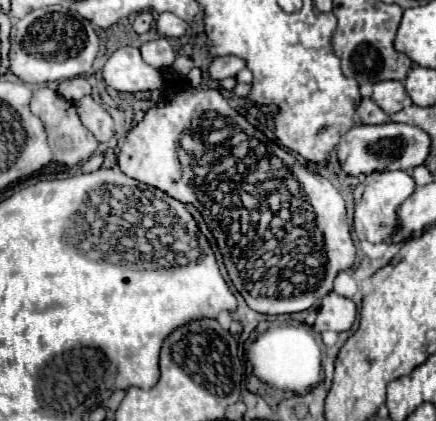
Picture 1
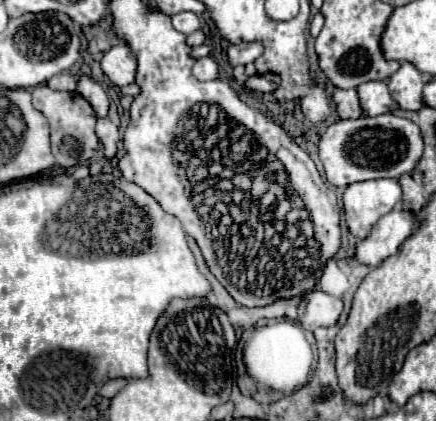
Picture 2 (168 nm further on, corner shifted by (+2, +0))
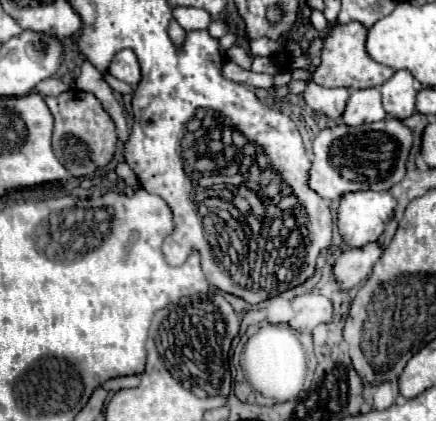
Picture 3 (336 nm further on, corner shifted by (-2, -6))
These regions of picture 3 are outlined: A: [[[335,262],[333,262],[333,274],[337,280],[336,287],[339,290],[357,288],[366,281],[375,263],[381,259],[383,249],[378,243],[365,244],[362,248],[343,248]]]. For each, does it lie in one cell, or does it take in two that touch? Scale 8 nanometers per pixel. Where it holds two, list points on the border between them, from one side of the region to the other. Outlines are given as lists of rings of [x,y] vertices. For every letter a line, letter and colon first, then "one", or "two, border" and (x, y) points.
A: one

